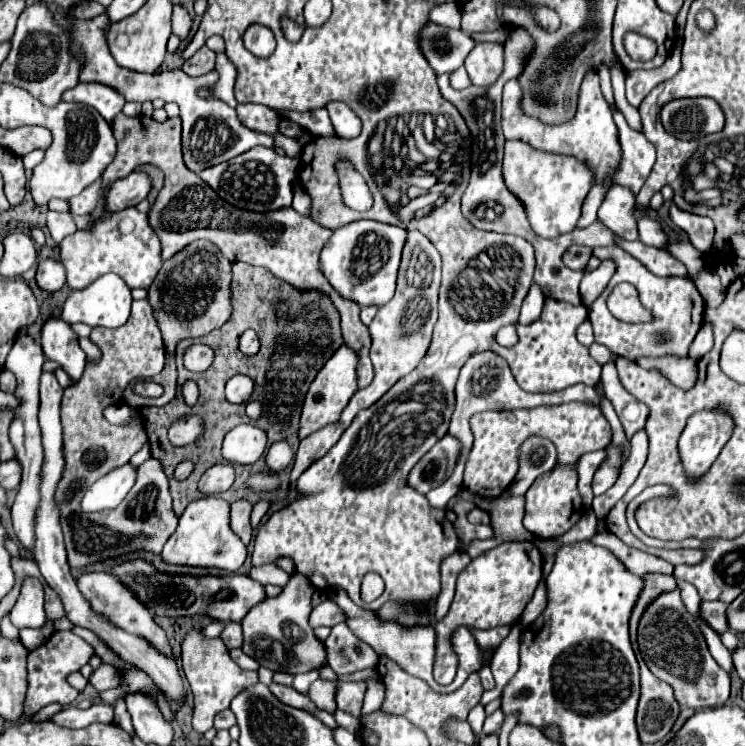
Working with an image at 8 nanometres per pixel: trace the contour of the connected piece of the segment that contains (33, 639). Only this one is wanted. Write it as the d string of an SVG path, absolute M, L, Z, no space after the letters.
M47 620L43 628L23 628L23 630L19 630L19 638L21 638L23 646L27 646L29 650L33 650L33 648L41 646L43 640L47 640L53 632L55 632L53 622Z

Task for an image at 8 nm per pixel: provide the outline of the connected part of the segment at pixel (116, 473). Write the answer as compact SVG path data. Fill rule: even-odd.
M129 462L111 470L85 492L81 508L85 512L99 512L119 506L127 496L127 492L133 488L135 480L137 480L137 466Z

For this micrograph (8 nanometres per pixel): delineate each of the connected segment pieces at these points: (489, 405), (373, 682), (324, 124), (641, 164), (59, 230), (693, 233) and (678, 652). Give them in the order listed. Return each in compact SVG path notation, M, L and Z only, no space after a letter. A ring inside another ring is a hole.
M489 350L473 354L465 362L465 366L461 368L461 374L459 374L457 388L455 388L457 406L455 406L455 412L451 416L451 426L449 426L449 434L457 436L461 442L465 442L465 450L461 454L461 462L457 462L457 468L465 466L467 454L469 454L471 444L473 444L473 442L469 442L469 418L473 414L477 414L479 410L515 410L515 408L535 408L535 406L541 406L541 404L553 404L553 400L557 400L557 396L553 396L553 394L577 394L577 398L581 398L583 402L599 406L599 394L591 386L573 384L573 386L565 388L563 392L531 394L531 392L525 392L523 388L519 388L519 384L515 382L513 374L511 374L511 368L509 368L509 364L507 364L505 358L501 358L499 354L489 352Z
M367 678L365 684L367 684L367 692L365 692L365 702L363 702L361 714L367 716L367 714L379 710L381 700L383 700L383 696L385 696L385 688L383 688L383 684L379 682L379 678Z
M317 108L317 110L311 110L311 112L289 112L289 110L285 110L285 112L281 112L281 118L287 118L287 120L301 124L313 136L333 134L333 126L331 126L327 108Z
M613 108L611 112L619 128L619 140L621 140L621 150L623 150L623 160L619 164L615 182L621 182L633 188L633 192L637 194L655 164L655 148L641 132L629 128L619 108Z
M61 212L47 214L47 228L49 228L49 234L53 236L55 244L59 244L65 236L69 236L77 230L73 218L69 214L61 214Z
M675 204L669 210L671 220L689 234L691 244L695 248L699 248L701 252L709 252L713 246L713 238L715 238L715 228L713 228L713 220L685 212L681 208L677 208Z
M679 588L659 594L643 612L639 622L639 652L649 670L667 684L673 686L675 698L681 706L693 710L723 706L729 698L729 674L713 660L707 650L705 638L685 610ZM649 660L649 662L647 662Z

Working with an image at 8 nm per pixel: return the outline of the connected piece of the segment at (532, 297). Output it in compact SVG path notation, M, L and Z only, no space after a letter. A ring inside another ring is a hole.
M533 284L529 294L527 294L527 298L525 298L525 302L523 302L523 306L521 306L519 322L521 324L531 324L533 320L537 320L542 313L544 302L545 298L543 298L539 286Z

